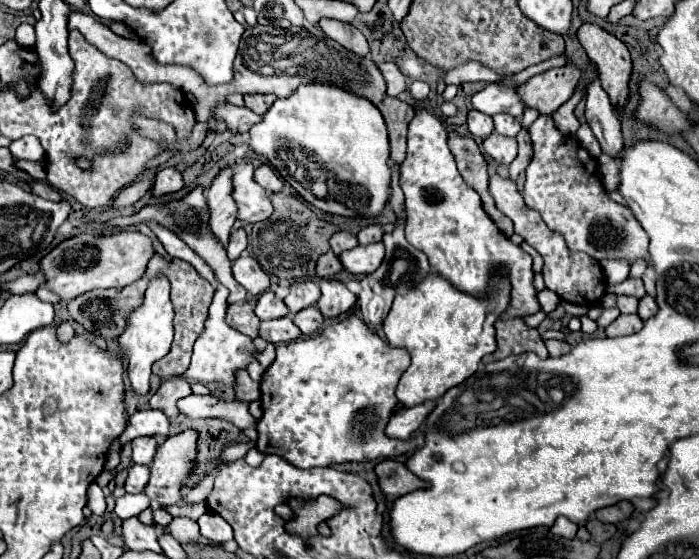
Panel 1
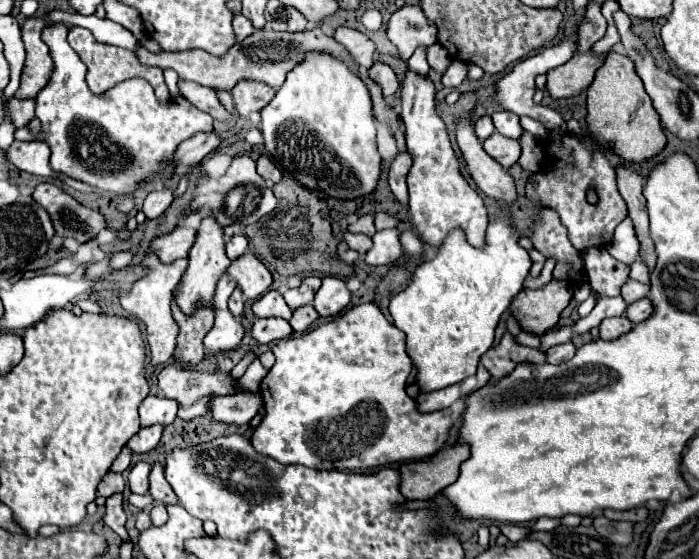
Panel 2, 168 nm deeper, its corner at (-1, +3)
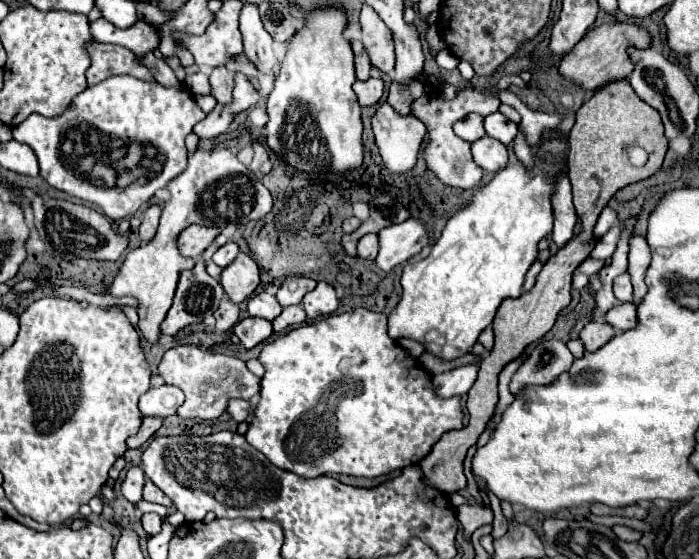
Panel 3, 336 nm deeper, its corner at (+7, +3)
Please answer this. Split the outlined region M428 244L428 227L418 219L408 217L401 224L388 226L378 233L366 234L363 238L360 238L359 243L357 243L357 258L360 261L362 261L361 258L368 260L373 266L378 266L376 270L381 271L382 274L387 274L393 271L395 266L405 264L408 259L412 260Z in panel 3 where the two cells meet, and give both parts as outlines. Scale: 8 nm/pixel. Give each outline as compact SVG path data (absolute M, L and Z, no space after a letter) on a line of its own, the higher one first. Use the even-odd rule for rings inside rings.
M408 217L401 224L383 228L377 233L379 250L373 266L382 274L393 271L398 265L412 260L429 244L429 229L418 219Z
M371 233L364 235L363 238L360 238L359 243L357 243L357 258L362 261L368 260L369 263L372 263L378 254L379 244L377 233Z

